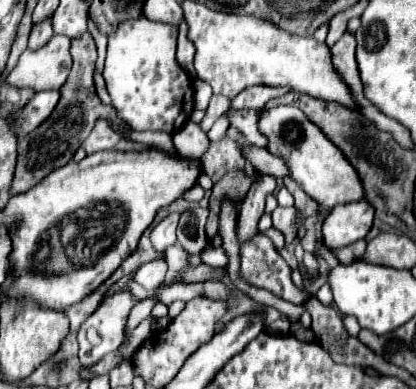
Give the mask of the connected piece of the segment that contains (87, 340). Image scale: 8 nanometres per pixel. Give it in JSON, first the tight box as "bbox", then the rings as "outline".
{"bbox":[77,292,135,366],"outline":[[[115,292],[99,304],[99,308],[81,324],[77,332],[79,360],[83,366],[93,366],[105,354],[119,348],[125,340],[123,326],[135,300],[127,292]]]}

